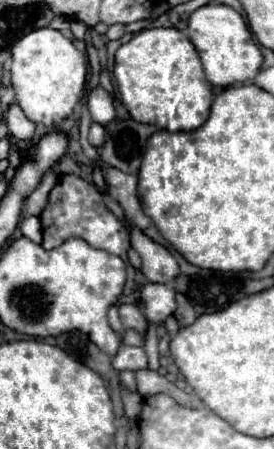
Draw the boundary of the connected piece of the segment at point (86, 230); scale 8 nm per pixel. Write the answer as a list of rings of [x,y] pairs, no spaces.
[[[69,173],[69,175],[63,175],[57,181],[57,185],[49,193],[49,203],[43,209],[43,213],[39,215],[39,219],[41,219],[41,225],[43,225],[43,243],[41,243],[43,249],[55,249],[55,247],[63,245],[67,239],[81,237],[91,247],[119,255],[123,261],[127,261],[127,251],[131,247],[127,229],[107,209],[101,193],[77,175]]]

